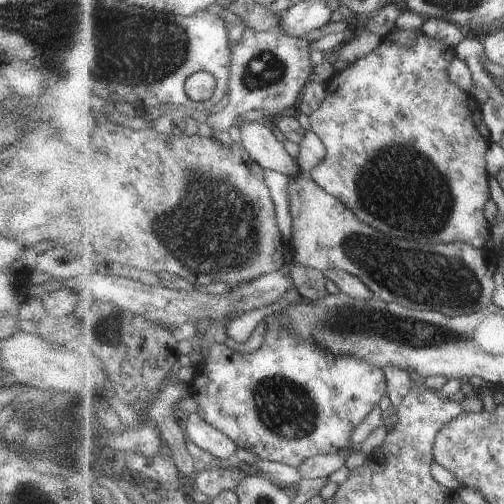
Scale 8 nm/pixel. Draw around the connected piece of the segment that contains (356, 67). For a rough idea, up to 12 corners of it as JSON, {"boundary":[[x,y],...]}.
{"boundary":[[398,28],[311,115],[362,222],[488,246],[491,128]]}

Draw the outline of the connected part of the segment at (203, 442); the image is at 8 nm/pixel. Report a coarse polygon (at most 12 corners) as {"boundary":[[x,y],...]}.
{"boundary":[[198,413],[187,438],[222,461],[234,461],[238,444]]}

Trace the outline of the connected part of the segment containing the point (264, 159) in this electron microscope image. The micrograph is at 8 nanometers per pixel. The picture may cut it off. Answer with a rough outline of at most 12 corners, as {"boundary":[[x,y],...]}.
{"boundary":[[243,119],[240,144],[265,170],[302,173],[272,122]]}

